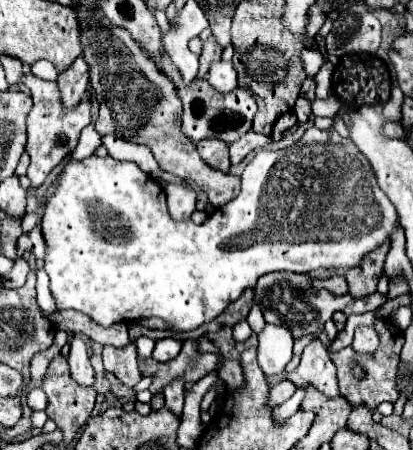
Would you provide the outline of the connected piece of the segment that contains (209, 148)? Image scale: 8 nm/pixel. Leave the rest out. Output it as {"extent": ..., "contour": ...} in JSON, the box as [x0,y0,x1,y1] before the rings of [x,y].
{"extent":[198,139,230,171],"contour":[[[204,139],[198,143],[198,153],[204,157],[204,161],[218,169],[218,171],[228,171],[230,159],[228,159],[228,143],[220,139]]]}

